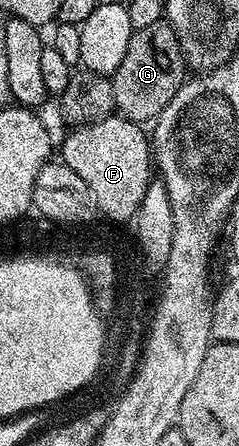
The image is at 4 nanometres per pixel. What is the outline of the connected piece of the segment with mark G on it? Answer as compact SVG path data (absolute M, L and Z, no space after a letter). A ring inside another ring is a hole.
M162 19L151 27L132 32L125 59L121 59L121 67L117 67L117 71L109 77L118 116L136 123L154 122L169 103L169 99L177 95L188 73L179 38L166 20Z

